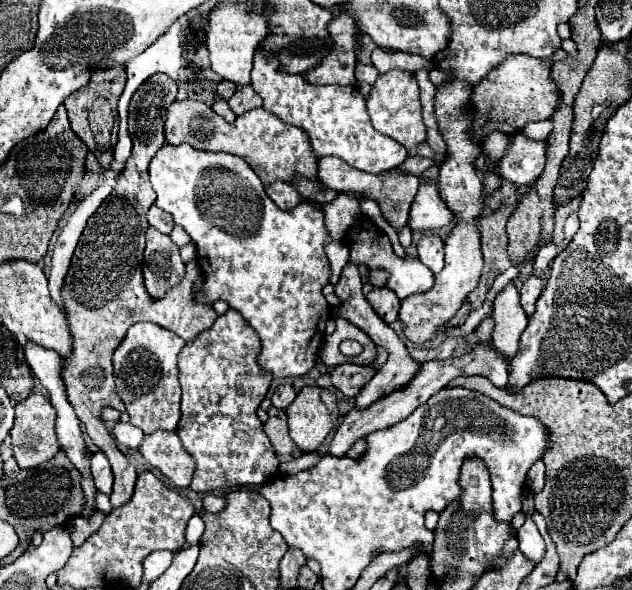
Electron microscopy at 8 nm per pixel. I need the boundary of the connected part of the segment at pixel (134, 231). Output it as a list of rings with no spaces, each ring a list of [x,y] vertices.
[[[151,75],[133,95],[129,105],[129,133],[133,139],[133,155],[129,157],[125,169],[119,173],[117,187],[107,201],[89,217],[85,231],[77,243],[75,255],[71,259],[69,273],[65,277],[65,285],[61,287],[61,297],[65,305],[65,319],[69,325],[69,333],[73,339],[73,349],[69,357],[63,357],[61,379],[65,383],[65,391],[69,403],[73,405],[81,423],[85,423],[89,437],[93,443],[107,455],[115,483],[113,493],[109,495],[113,507],[125,505],[133,497],[133,487],[137,481],[135,465],[127,461],[127,457],[117,449],[109,429],[101,423],[101,407],[113,407],[121,413],[126,412],[125,405],[113,381],[113,365],[111,355],[125,337],[127,329],[137,321],[153,321],[159,327],[165,327],[177,333],[185,341],[193,341],[199,333],[207,331],[217,313],[211,305],[195,303],[191,297],[193,281],[201,274],[197,259],[186,264],[185,279],[181,285],[173,287],[159,301],[151,301],[141,275],[143,263],[143,239],[147,229],[147,207],[155,201],[155,191],[149,183],[149,161],[155,151],[165,143],[163,123],[165,109],[175,101],[177,83],[163,75]]]

